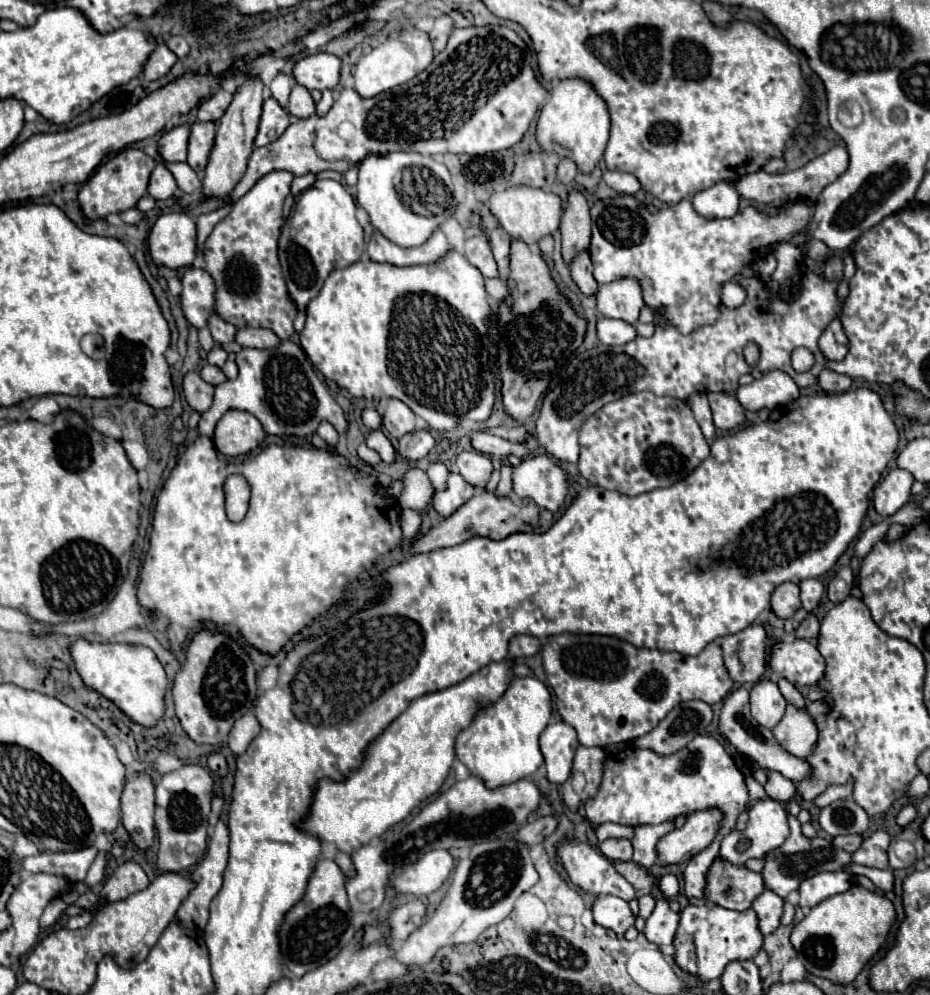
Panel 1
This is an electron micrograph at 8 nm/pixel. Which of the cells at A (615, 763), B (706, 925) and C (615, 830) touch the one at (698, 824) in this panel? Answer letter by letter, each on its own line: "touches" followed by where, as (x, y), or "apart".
A: touches (710, 843)
B: apart
C: apart

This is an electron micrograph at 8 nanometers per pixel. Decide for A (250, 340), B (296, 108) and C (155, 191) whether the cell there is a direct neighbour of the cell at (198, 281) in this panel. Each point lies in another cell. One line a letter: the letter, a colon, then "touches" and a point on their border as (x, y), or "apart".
A: apart
B: apart
C: apart

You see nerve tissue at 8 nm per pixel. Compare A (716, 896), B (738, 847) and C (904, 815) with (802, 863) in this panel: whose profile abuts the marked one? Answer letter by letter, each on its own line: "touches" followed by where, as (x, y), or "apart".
A: touches (762, 880)
B: touches (785, 838)
C: apart

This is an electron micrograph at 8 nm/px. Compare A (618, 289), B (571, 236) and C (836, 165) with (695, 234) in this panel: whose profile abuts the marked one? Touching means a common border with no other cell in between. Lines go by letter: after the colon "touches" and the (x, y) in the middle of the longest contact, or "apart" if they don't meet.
A: touches (633, 279)
B: touches (590, 225)
C: touches (795, 201)

